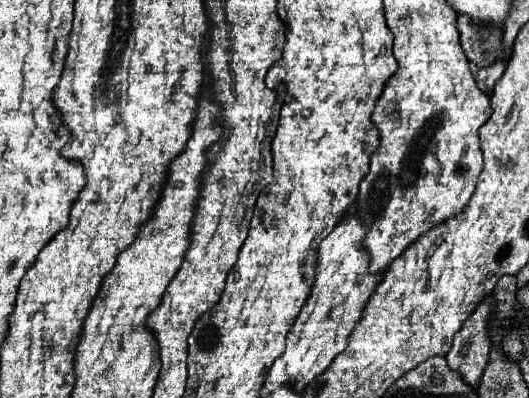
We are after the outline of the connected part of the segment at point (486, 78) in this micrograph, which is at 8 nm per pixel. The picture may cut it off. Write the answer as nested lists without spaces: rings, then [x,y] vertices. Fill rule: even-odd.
[[[497,59],[491,67],[479,69],[477,75],[475,75],[477,87],[479,87],[483,93],[491,93],[495,81],[497,81],[497,79],[503,75],[503,71],[505,71],[505,65],[507,65],[507,60]]]

